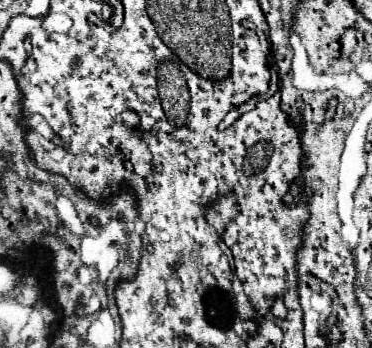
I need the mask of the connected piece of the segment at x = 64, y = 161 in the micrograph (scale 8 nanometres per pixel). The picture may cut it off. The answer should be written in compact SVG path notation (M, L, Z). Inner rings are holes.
M27 134L27 144L33 152L33 158L39 168L43 170L71 170L73 154L69 154L65 148L55 146L51 140L43 138L41 134Z

